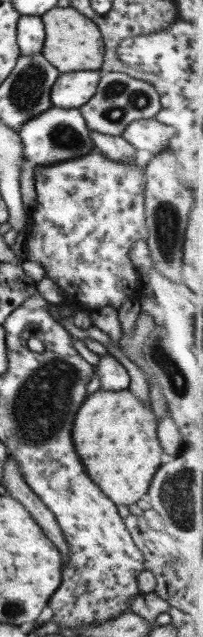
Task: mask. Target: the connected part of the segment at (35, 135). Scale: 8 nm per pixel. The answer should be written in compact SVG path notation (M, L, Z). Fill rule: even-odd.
M48 107L40 114L30 117L17 130L23 144L23 158L33 166L52 166L56 162L85 155L94 146L80 111L75 108Z

